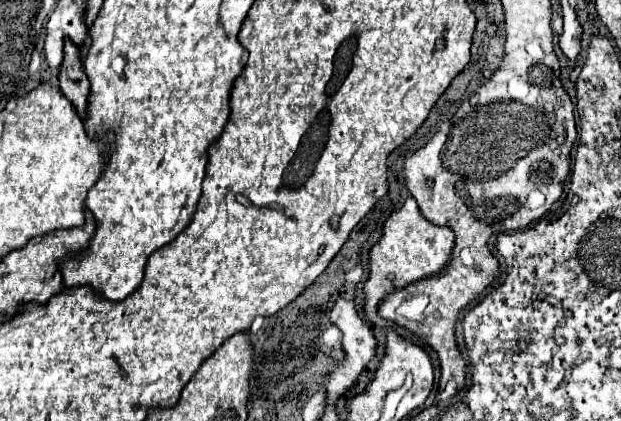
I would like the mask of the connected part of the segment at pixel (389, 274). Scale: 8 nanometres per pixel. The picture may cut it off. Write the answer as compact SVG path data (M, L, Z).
M407 197L405 205L387 217L381 239L369 251L369 277L363 287L365 317L373 325L391 325L377 315L379 301L387 293L393 293L417 279L423 279L423 277L429 277L429 275L435 275L437 271L441 271L439 267L443 267L449 261L449 249L453 247L453 239L455 239L455 235L449 227L433 225L429 219L425 219L421 215L415 199Z

